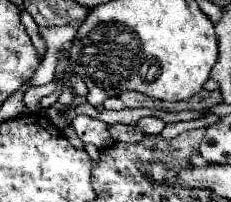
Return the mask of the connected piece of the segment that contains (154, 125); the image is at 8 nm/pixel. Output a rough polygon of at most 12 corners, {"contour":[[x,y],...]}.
{"contour":[[149,116],[137,122],[145,134],[159,134],[165,122]]}

